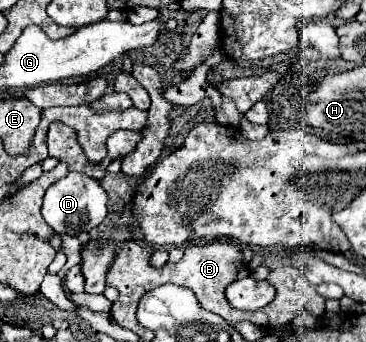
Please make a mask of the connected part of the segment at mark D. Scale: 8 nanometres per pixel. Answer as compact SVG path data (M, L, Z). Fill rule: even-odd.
M67 173L63 179L53 183L43 197L43 219L57 235L83 235L93 227L101 225L107 217L107 195L99 181L89 179L85 173Z

